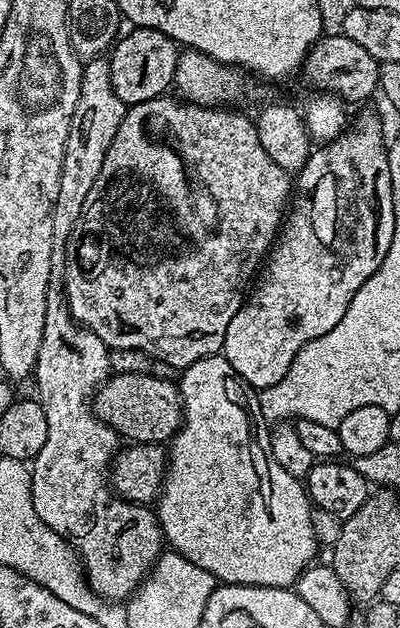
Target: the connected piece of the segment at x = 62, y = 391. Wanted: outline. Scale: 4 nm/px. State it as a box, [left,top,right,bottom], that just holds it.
[31,271,163,603]

